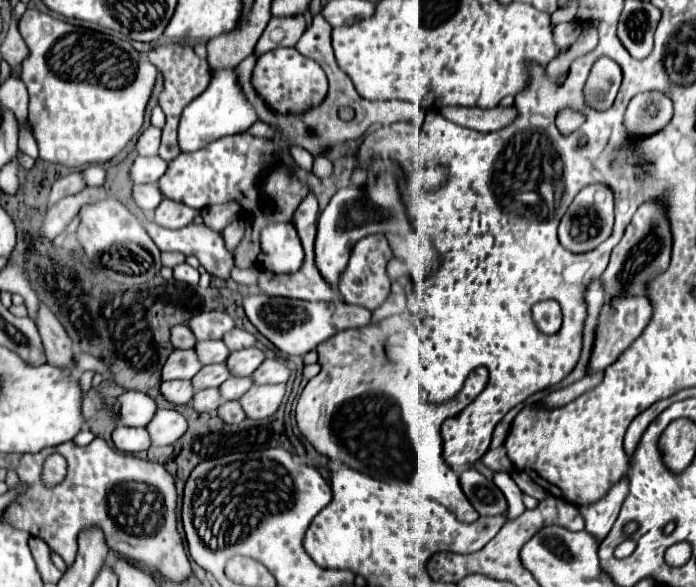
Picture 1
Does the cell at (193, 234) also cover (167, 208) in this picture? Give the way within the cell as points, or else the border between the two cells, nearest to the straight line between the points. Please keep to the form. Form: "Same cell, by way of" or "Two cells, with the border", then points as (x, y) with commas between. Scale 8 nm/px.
Two cells, with the border (151, 218), (158, 225), (166, 227), (166, 229), (173, 230), (187, 227), (188, 225), (190, 225), (190, 223), (195, 222)

